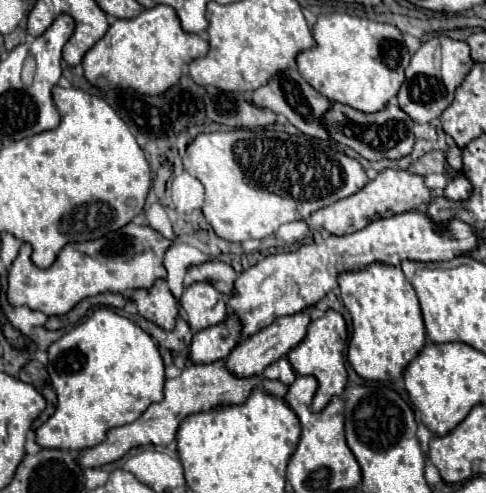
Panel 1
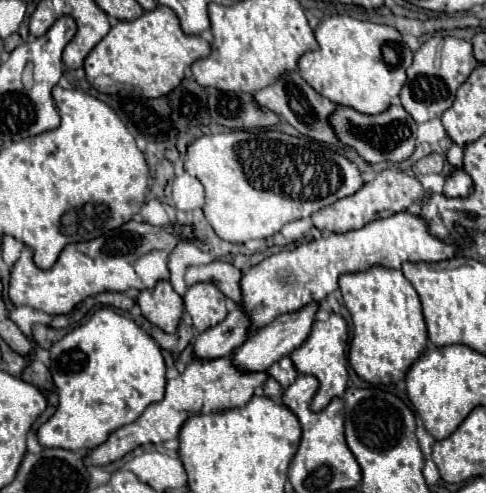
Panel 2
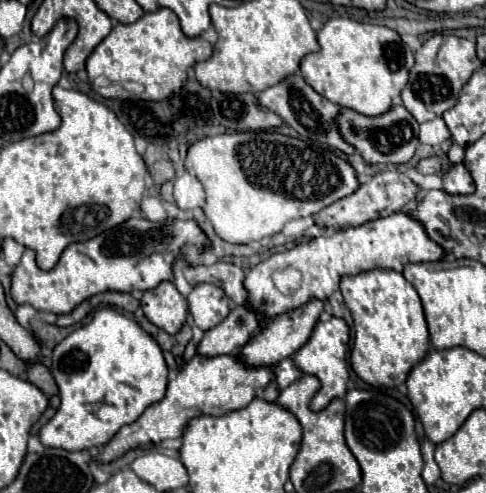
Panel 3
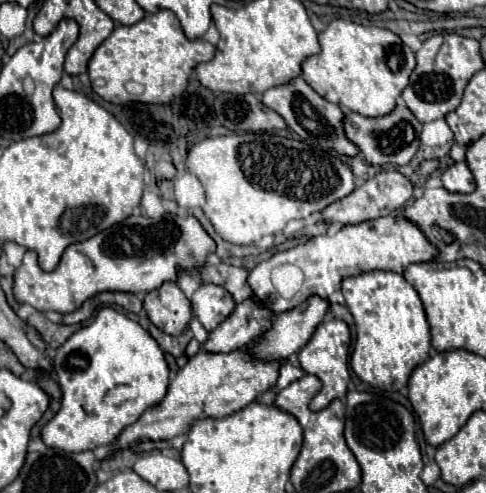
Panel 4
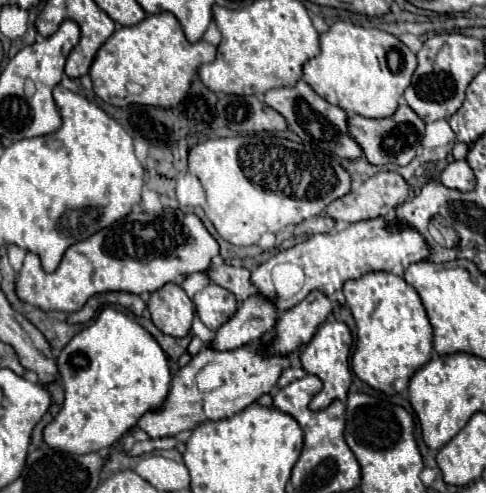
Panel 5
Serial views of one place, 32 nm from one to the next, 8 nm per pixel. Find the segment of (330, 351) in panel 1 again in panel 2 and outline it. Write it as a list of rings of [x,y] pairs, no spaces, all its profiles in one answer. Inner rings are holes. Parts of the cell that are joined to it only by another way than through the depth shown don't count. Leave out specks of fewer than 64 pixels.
[[[330,314],[330,318],[326,322],[316,320],[312,326],[312,332],[308,336],[308,340],[290,354],[294,366],[298,372],[302,374],[312,374],[320,380],[320,388],[316,392],[316,396],[312,398],[310,408],[314,412],[320,412],[322,408],[328,406],[328,402],[332,398],[342,398],[346,392],[346,382],[348,382],[348,370],[346,370],[346,346],[348,346],[348,326],[344,322],[342,316]]]

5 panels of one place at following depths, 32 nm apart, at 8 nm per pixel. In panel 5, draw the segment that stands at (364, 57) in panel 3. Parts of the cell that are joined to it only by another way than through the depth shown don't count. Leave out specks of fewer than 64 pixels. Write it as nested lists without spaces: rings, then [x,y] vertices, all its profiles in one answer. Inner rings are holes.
[[[336,22],[320,36],[320,54],[304,64],[304,82],[324,100],[340,106],[346,114],[366,118],[388,118],[396,112],[398,100],[410,86],[416,70],[416,54],[396,36],[362,28],[348,22]]]

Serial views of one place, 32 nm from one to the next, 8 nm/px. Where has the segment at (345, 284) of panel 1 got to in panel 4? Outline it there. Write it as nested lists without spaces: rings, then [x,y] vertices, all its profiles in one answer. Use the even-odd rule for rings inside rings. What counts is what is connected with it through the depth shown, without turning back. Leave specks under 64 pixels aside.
[[[366,272],[354,278],[346,278],[342,282],[342,294],[346,298],[346,306],[350,308],[354,322],[356,322],[356,344],[352,352],[352,370],[356,376],[364,382],[368,382],[374,388],[396,392],[408,384],[408,376],[414,372],[416,364],[422,364],[424,360],[430,358],[430,348],[432,348],[432,336],[430,336],[430,324],[426,320],[422,302],[418,292],[404,280],[404,276],[396,272]]]

